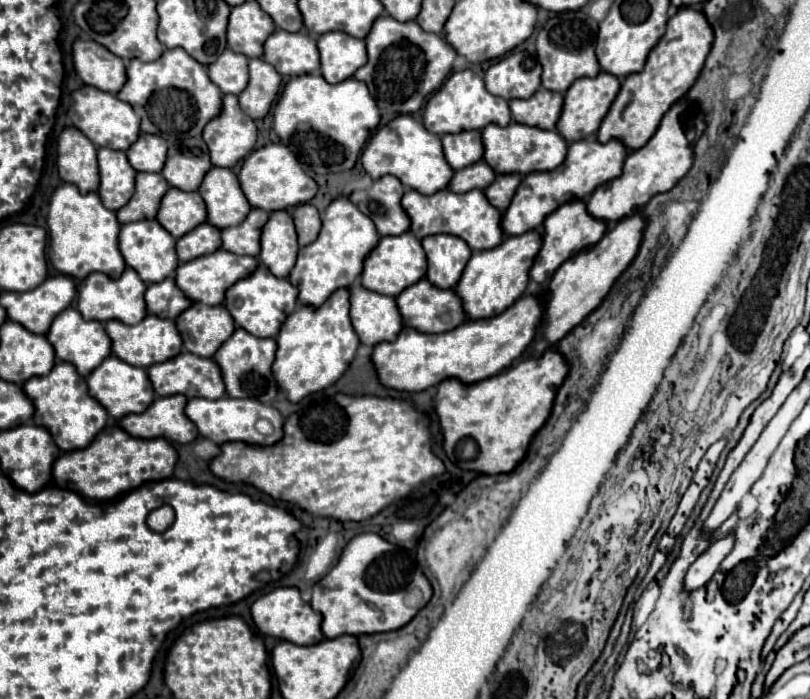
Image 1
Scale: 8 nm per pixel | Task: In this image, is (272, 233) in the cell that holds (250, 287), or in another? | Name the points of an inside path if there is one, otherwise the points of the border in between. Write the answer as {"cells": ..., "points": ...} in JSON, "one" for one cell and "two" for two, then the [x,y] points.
{"cells":"two","points":[[260,263],[263,263],[271,271],[271,274],[274,274],[279,278],[288,278]]}

